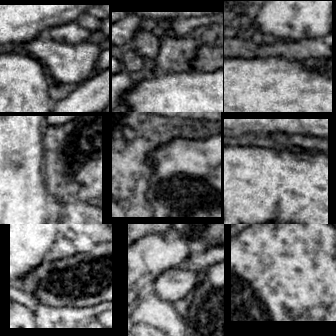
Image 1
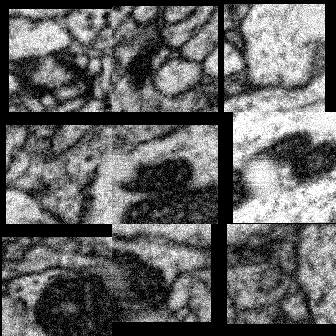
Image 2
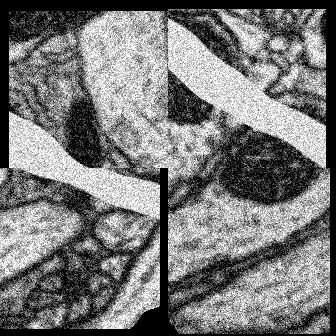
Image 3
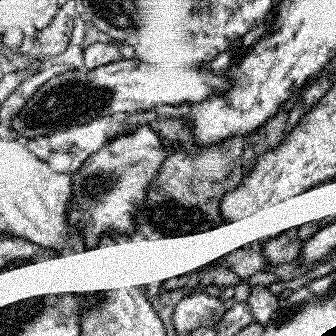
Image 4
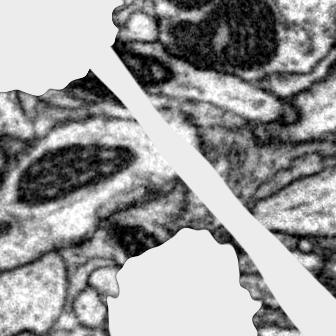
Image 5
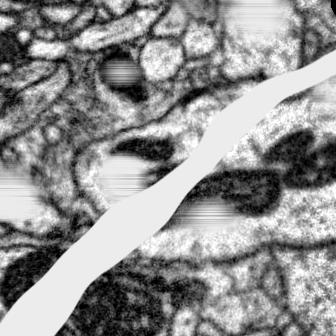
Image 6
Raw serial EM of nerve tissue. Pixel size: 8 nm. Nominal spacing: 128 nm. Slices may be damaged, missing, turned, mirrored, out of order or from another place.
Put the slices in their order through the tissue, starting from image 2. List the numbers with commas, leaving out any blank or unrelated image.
2, 6, 5, 4, 1, 3

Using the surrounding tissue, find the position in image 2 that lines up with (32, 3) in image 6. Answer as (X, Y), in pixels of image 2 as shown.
(73, 24)

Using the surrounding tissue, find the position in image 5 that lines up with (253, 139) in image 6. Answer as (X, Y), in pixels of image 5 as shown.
(45, 234)

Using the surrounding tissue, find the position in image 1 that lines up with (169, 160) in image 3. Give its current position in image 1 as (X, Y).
(279, 251)

